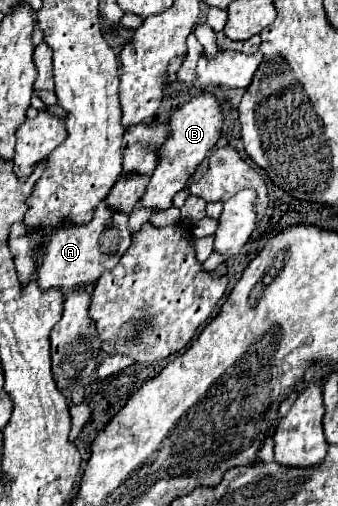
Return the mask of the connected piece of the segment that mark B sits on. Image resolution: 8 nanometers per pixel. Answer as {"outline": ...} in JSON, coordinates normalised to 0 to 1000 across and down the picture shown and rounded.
{"outline":[[[595,182],[589,190],[577,190],[547,209],[512,221],[506,273],[482,285],[470,304],[470,324],[447,348],[447,360],[435,364],[435,379],[417,391],[429,411],[488,415],[512,403],[512,387],[553,368],[583,328],[636,292],[642,277],[654,273],[654,249],[660,249],[660,213],[654,213],[654,198],[630,182]]]}

